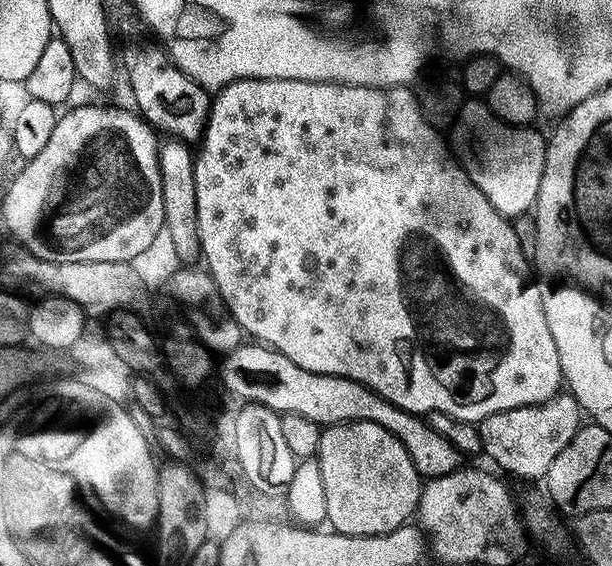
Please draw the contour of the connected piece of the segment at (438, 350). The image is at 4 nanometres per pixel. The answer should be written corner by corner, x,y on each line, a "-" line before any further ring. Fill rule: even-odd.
241,78
241,79
240,79
240,80
236,80
236,81
235,81
235,82
230,82
230,83
229,83
229,84
228,84
228,85
227,85
227,86
224,86
224,87
222,87
222,89
221,89
221,90
219,90
219,91
217,91
217,93
215,93
215,94
214,94
214,95
213,95
213,98
212,98
212,101
211,101
211,104
210,104
210,115
209,115
209,116
208,116
208,120
207,120
207,121
206,121
206,130
205,130
205,131
204,131
204,132
203,132
203,133
202,133
202,141
201,141
201,143
200,143
200,145
199,145
199,146
198,146
198,147
197,147
197,150
196,150
196,157
195,157
195,159
194,159
194,175
195,175
195,176
196,176
196,224
197,224
197,225
198,225
198,239
199,239
199,240
200,240
200,244
201,244
201,245
202,245
202,253
201,253
201,255
200,255
200,258
201,258
201,261
202,261
202,262
203,262
203,263
204,263
204,266
205,266
205,269
207,269
207,270
209,270
209,272
210,272
210,275
211,275
211,276
212,276
212,280
213,280
213,281
214,281
214,289
215,289
215,291
216,291
216,294
217,294
217,297
218,297
218,298
219,298
219,299
220,299
220,302
221,302
221,305
222,305
222,306
223,306
223,307
224,307
224,309
225,309
225,311
226,311
226,313
227,313
227,314
229,314
229,315
230,315
230,317
232,317
232,318
234,318
234,319
236,319
236,320
237,320
237,321
238,321
238,323
239,323
239,324
240,324
240,328
241,328
241,329
242,329
242,330
243,330
243,332
245,332
245,333
246,333
246,334
247,334
247,335
249,335
249,337
250,337
250,334
251,334
251,336
252,336
252,337
254,337
254,338
251,338
251,339
254,339
254,340
257,340
257,341
258,341
258,342
259,342
259,343
261,343
261,345
263,345
263,346
265,346
265,347
267,347
267,348
273,348
273,349
275,349
275,350
278,350
278,351
280,351
280,352
281,352
281,354
283,354
283,355
284,355
284,356
288,356
288,360
292,360
292,364
296,364
296,365
297,365
297,366
299,366
299,367
300,367
300,368
304,368
304,369
305,369
305,370
307,370
307,371
308,371
308,372
316,372
316,373
317,373
317,374
331,374
331,375
332,375
332,376
344,376
344,377
345,377
345,378
351,378
351,379
352,379
352,380
356,380
356,381
357,381
357,382
359,382
359,383
360,383
360,384
364,384
364,385
365,385
365,386
366,386
366,387
368,387
368,389
370,389
370,390
374,390
374,391
375,391
375,392
376,392
376,393
377,393
377,394
379,394
379,395
380,395
380,396
382,396
382,397
383,397
383,398
384,398
384,400
388,400
388,401
389,401
389,402
391,402
391,403
392,403
392,404
396,404
396,408
400,408
400,409
401,409
401,410
407,410
407,412
409,412
409,413
410,413
410,414
416,414
416,415
419,415
419,416
425,416
425,415
428,415
428,414
431,414
431,413
432,413
432,412
444,412
444,413
445,413
445,414
447,414
447,415
448,415
448,416
452,416
452,417
453,417
453,418
455,418
455,419
456,419
456,420
464,420
464,421
465,421
465,422
472,422
472,423
475,423
475,424
477,424
477,423
479,423
479,422
481,422
481,421
482,421
482,419
484,419
484,418
487,418
487,417
488,417
488,416
492,416
492,415
493,415
493,414
495,414
495,413
496,413
496,412
500,412
500,411
501,411
501,410
511,410
511,409
512,409
512,408
520,408
520,407
521,407
521,406
535,406
535,405
536,405
536,404
540,404
540,403
541,403
541,402
547,402
547,401
548,401
548,399
550,399
550,398
552,398
552,397
554,397
554,395
555,395
555,394
557,394
557,393
559,393
559,390
560,390
560,387
561,387
561,386
562,386
562,385
563,385
563,382
564,382
564,379
563,379
563,376
562,376
562,369
561,369
561,368
560,368
560,352
556,352
556,340
552,340
552,332
548,332
548,320
547,320
547,319
546,319
546,317
544,317
544,304
543,304
543,303
542,303
542,291
541,291
541,289
539,289
539,287
538,287
538,286
537,286
537,285
536,285
536,282
535,282
535,279
534,279
534,278
533,278
533,277
532,277
532,266
531,266
531,263
530,263
530,262
529,262
529,261
528,261
528,254
527,254
527,251
526,251
526,254
525,254
525,252
524,252
524,251
522,251
522,242
521,242
521,240
520,240
520,239
518,239
518,234
517,234
517,232
516,232
516,231
514,231
514,226
515,226
515,223
514,223
514,222
513,222
513,221
511,221
511,219
509,219
509,218
506,218
506,217
504,217
504,216
503,216
503,215
502,215
502,214
500,214
500,213
498,213
498,212
496,212
496,210
495,210
495,209
494,209
494,208
492,208
492,204
488,204
488,198
487,198
487,197
486,197
486,196
484,196
484,192
480,192
480,188
476,188
476,184
472,184
472,180
471,180
471,179
470,179
470,178
469,178
469,177
468,177
468,176
467,176
467,175
466,175
466,169
464,169
464,167
462,167
462,166
461,166
461,164
459,164
459,163
458,163
458,162
457,162
457,161
455,161
455,159
454,159
454,158
453,158
453,157
452,157
452,154
451,154
451,151
450,151
450,150
449,150
449,149
448,149
448,146
447,146
447,150
448,150
448,151
446,151
446,146
445,146
445,144
444,144
444,143
442,143
442,138
441,138
441,136
440,136
440,135
438,135
438,134
441,134
441,133
439,133
439,131
438,131
438,130
437,130
437,129
436,129
436,128
435,128
435,127
434,127
434,126
433,126
433,124
432,124
432,123
431,123
431,122
427,122
427,120
426,120
426,118
425,118
425,117
424,117
424,115
423,115
423,114
422,114
422,103
421,103
421,101
420,101
420,98
419,98
419,95
418,95
418,94
417,94
417,93
415,93
415,94
413,94
413,92
412,92
412,91
410,91
410,89
411,89
411,87
410,87
410,86
409,86
409,85
404,85
404,86
388,86
388,87
385,87
385,86
349,86
349,85
348,85
348,84
340,84
340,83
339,83
339,82
301,82
301,81
300,81
300,80
280,80
280,79
279,79
279,78

